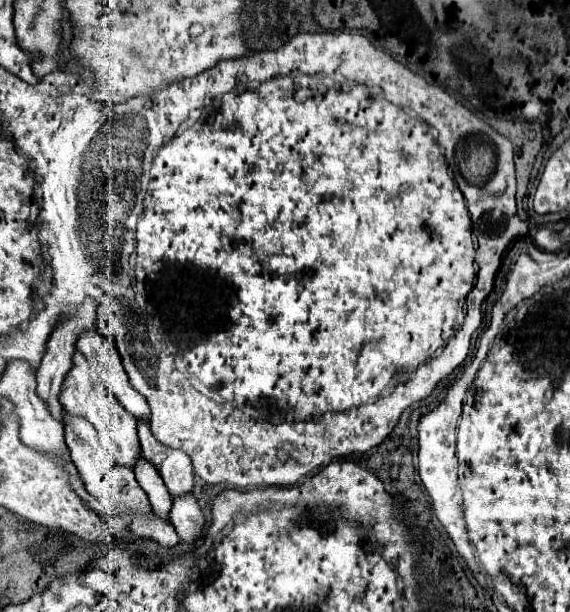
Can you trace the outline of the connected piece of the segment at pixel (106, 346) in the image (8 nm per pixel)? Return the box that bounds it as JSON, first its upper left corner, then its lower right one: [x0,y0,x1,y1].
[79,330,151,420]

